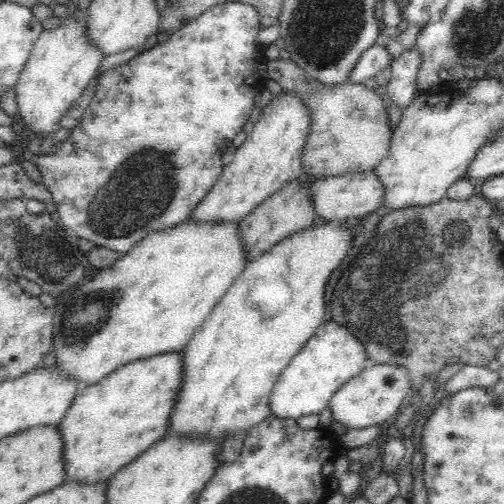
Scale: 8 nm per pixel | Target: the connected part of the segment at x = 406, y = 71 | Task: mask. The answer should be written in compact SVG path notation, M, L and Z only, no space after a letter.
M416 49L405 51L391 62L391 76L384 85L384 95L395 104L400 114L416 97L416 74L421 66Z

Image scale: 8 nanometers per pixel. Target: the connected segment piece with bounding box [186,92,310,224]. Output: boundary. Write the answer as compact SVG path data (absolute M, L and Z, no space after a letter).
M283 93L262 108L259 120L244 143L236 149L232 162L223 166L216 184L208 190L186 221L192 223L238 223L269 196L301 174L302 148L310 132L310 109L296 93Z

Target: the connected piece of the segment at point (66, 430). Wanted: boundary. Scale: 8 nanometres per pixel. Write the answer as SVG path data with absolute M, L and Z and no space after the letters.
M182 351L160 353L122 365L99 383L79 389L66 415L59 422L58 433L62 439L62 484L74 481L81 485L107 483L121 468L146 452L164 435L168 418L175 408L178 388L182 384Z

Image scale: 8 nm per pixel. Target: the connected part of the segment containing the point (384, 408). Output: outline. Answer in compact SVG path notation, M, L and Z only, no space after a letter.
M372 364L347 380L331 397L327 408L332 413L332 421L347 429L362 429L370 426L387 426L399 416L400 404L414 388L409 373L401 365Z

